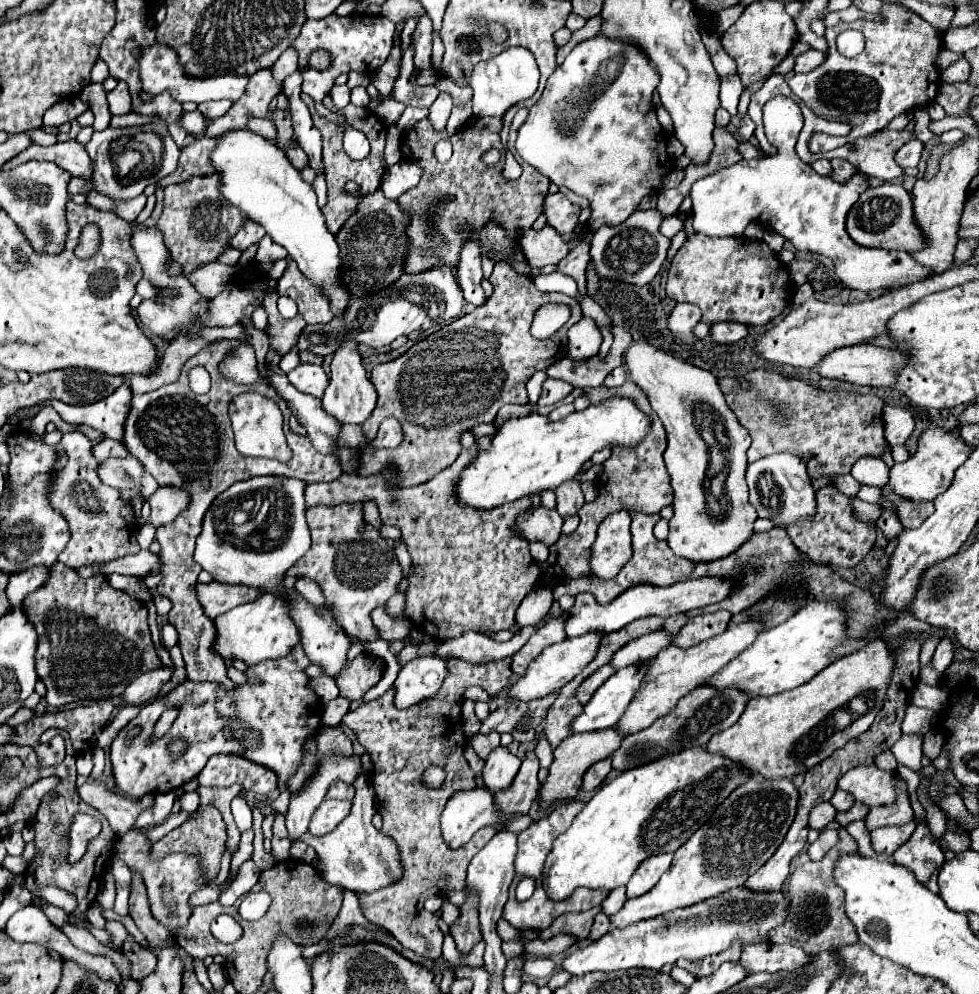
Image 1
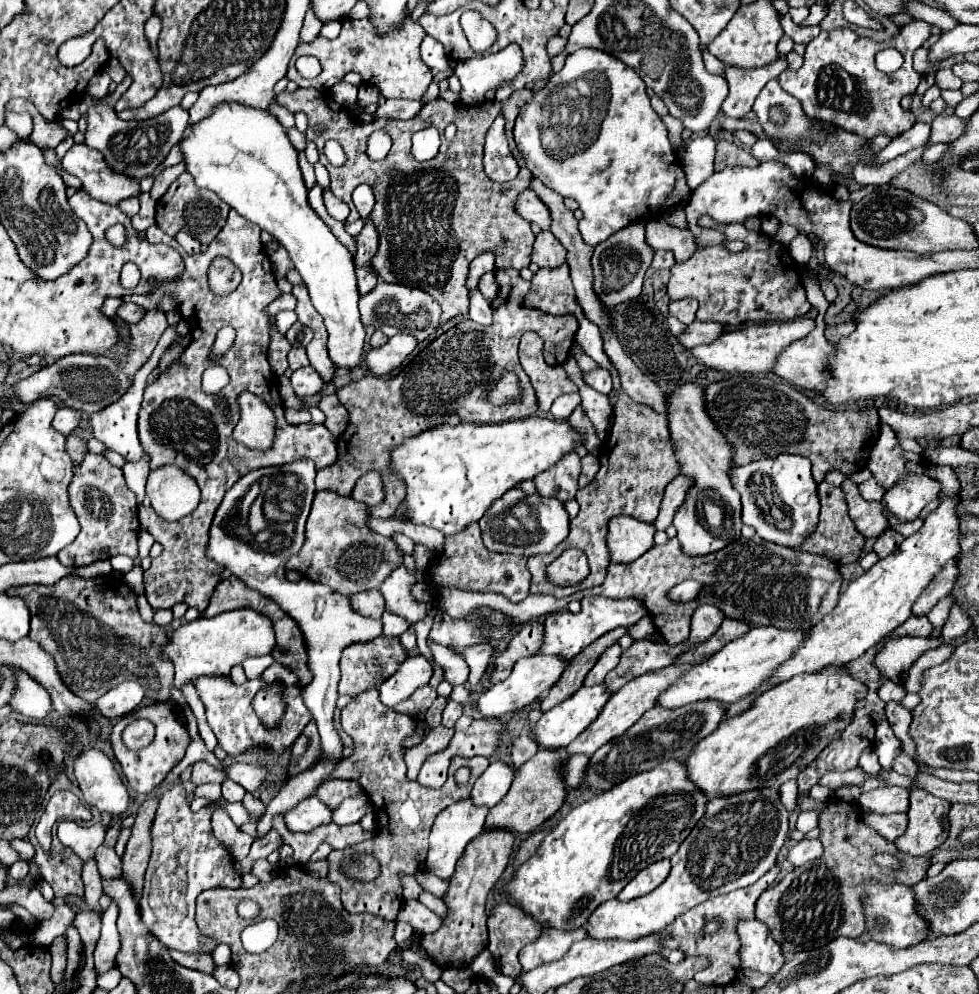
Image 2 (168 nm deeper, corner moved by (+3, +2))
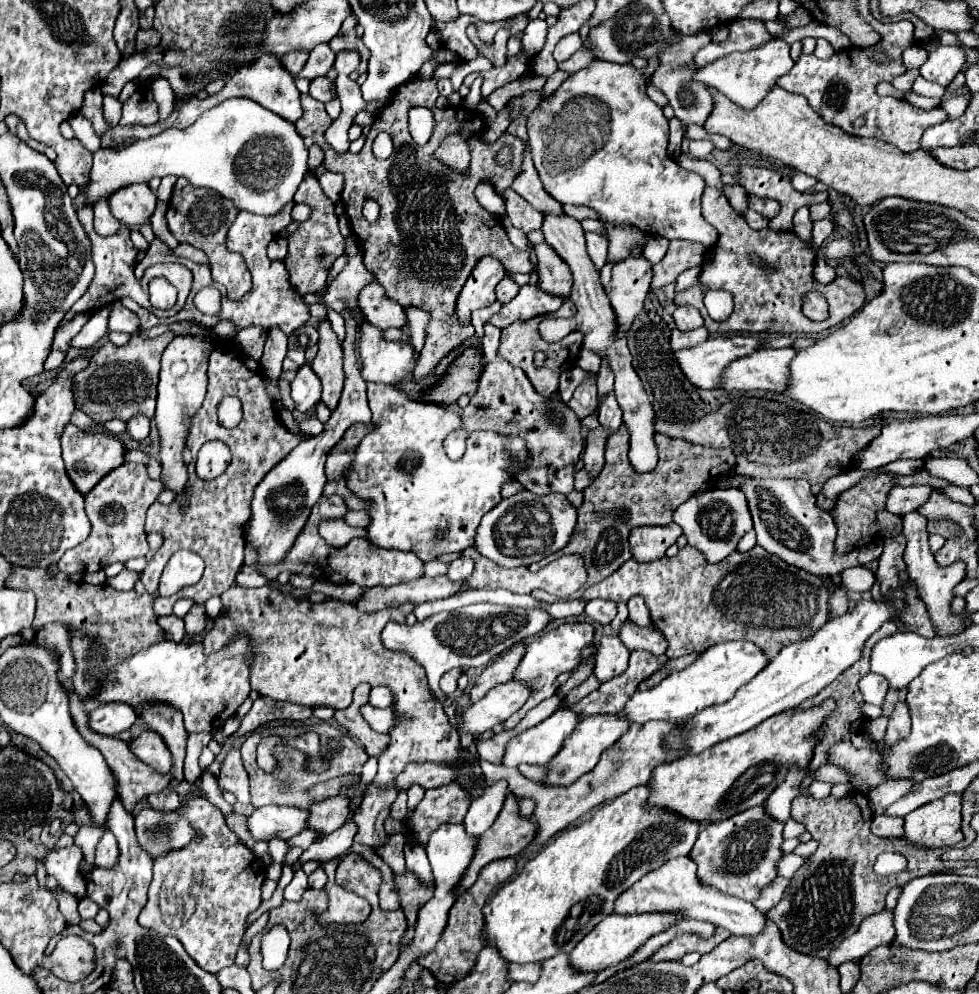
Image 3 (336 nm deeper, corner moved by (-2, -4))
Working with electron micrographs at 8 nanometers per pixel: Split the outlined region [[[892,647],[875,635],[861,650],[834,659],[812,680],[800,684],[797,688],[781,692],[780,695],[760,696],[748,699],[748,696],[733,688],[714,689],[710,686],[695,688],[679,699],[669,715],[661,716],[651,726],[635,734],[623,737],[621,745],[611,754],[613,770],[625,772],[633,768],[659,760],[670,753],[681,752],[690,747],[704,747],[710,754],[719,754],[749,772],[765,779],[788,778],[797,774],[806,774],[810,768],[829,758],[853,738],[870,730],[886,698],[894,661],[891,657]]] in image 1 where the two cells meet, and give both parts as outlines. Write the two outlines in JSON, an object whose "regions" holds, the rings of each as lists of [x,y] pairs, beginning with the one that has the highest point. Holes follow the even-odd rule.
{"regions":[[[[875,635],[874,640],[870,640],[858,652],[834,659],[809,682],[781,692],[780,695],[748,699],[745,711],[739,720],[729,728],[724,728],[714,734],[704,747],[705,751],[710,754],[719,754],[740,764],[751,777],[758,775],[765,779],[792,779],[797,774],[806,774],[810,768],[829,758],[849,740],[870,730],[871,724],[883,707],[893,673],[894,661],[891,657],[891,650],[889,643],[885,643],[879,635]]],[[[710,686],[695,688],[679,699],[669,715],[661,716],[651,726],[635,734],[623,737],[621,745],[611,754],[613,770],[625,772],[633,768],[659,760],[670,753],[681,752],[690,747],[705,747],[709,739],[724,728],[729,728],[739,720],[748,696],[733,688],[714,689]]]]}

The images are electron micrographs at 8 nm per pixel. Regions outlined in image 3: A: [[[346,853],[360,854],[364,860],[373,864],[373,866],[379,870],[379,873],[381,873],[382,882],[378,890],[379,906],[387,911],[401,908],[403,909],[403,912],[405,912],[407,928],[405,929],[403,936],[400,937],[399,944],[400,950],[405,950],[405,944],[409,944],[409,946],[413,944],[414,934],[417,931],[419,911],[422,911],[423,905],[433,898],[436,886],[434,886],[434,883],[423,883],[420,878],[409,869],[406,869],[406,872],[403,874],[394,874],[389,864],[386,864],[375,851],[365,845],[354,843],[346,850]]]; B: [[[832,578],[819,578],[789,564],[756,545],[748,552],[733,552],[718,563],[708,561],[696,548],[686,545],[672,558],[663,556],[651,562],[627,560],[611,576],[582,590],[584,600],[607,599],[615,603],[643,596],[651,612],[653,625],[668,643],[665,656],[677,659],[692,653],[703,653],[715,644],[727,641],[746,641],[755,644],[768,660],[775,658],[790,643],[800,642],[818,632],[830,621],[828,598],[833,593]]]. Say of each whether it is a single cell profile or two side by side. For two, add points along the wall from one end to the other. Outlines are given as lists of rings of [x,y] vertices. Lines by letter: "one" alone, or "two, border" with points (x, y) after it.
A: two, border (394, 874), (393, 881), (400, 907)
B: one

